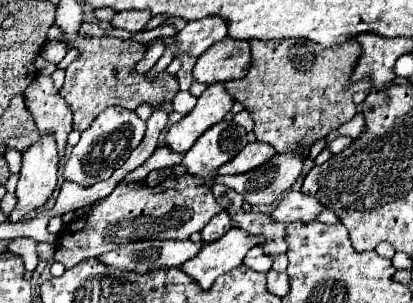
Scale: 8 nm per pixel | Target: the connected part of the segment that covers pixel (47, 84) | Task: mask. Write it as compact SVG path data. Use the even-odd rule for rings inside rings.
M39 75L29 87L27 87L27 109L35 117L35 125L41 135L49 133L55 137L59 155L63 159L67 135L71 131L71 109L61 97L61 93L55 91L53 79Z

